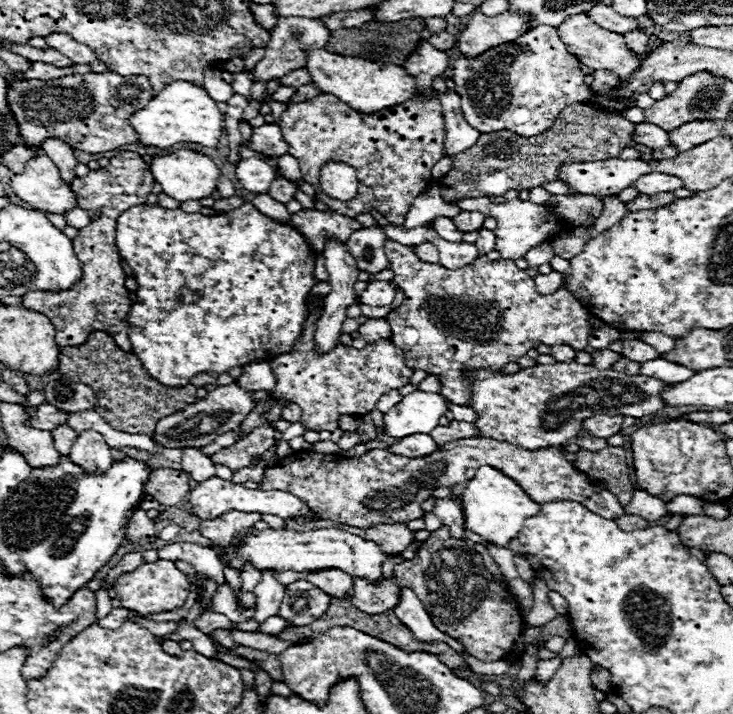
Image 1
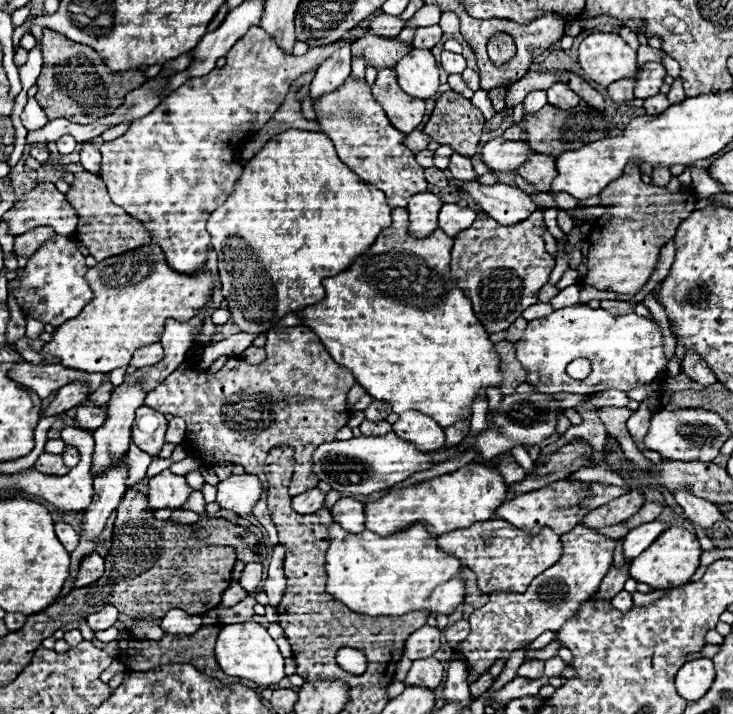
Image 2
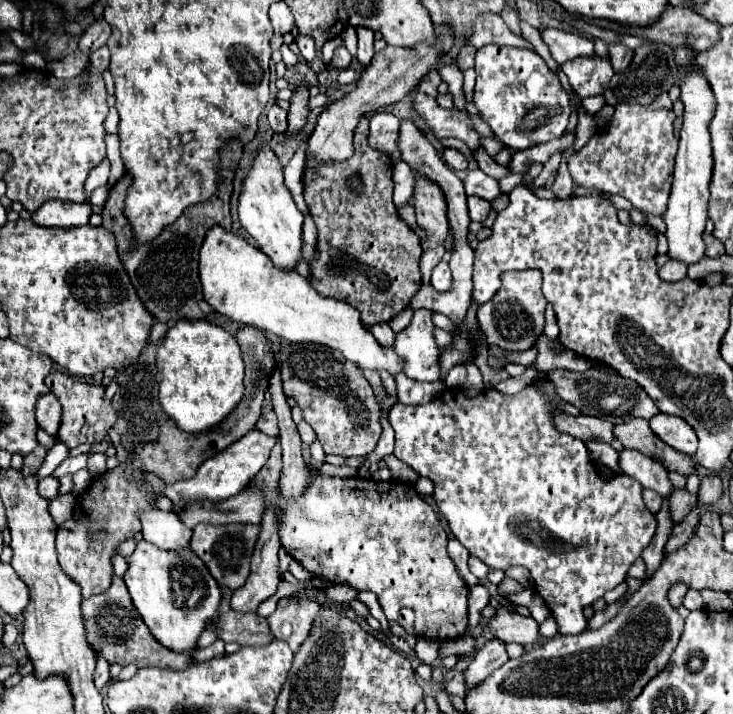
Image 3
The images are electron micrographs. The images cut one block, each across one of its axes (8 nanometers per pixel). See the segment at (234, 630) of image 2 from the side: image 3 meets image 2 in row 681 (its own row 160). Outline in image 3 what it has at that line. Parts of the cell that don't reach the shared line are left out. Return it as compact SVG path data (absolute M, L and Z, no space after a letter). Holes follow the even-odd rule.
M264 142L260 150L254 154L252 166L242 182L238 198L238 218L242 228L256 240L260 250L266 256L270 256L276 266L292 268L296 260L302 256L300 246L302 246L304 216L296 208L294 198L284 184L284 168L268 142Z

